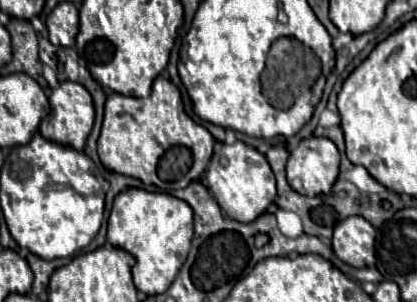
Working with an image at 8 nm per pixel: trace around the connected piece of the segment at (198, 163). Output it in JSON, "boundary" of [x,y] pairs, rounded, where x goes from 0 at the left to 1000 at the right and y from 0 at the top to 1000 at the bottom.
{"boundary":[[[386,262],[353,328],[290,308],[257,321],[237,447],[237,526],[276,573],[329,586],[353,613],[376,613],[386,632],[410,639],[453,613],[492,566],[511,480],[511,447],[444,374],[434,308],[410,262]]]}

